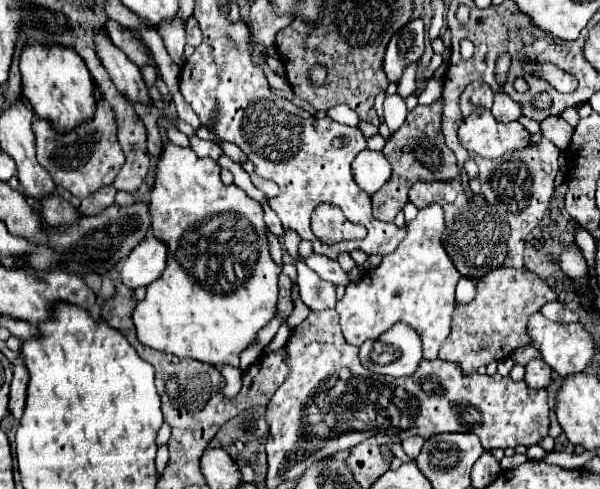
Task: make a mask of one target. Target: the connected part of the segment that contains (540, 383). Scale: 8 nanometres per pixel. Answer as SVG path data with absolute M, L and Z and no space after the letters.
M535 358L525 366L525 382L529 388L547 388L551 384L551 372L541 358Z

